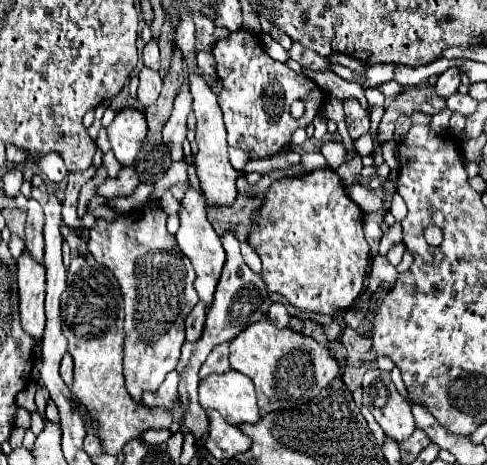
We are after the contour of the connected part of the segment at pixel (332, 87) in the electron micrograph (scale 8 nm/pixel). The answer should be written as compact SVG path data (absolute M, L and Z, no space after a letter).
M301 68L301 72L303 72L307 78L315 80L317 86L319 86L323 92L327 92L329 96L339 98L339 100L353 98L353 100L357 100L357 102L361 102L361 104L365 106L367 114L371 114L363 86L359 86L359 84L355 84L355 82L351 82L351 80L343 80L343 78L339 78L339 76L333 74L333 72L315 72L315 70L309 70L309 68Z

